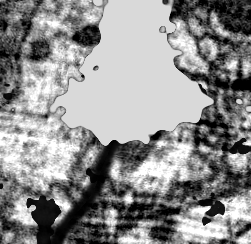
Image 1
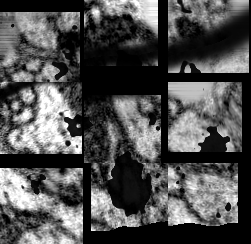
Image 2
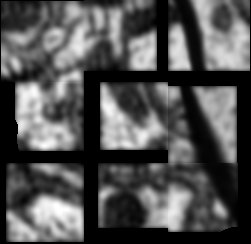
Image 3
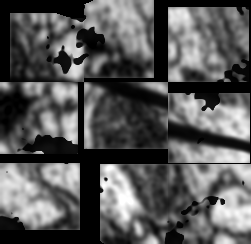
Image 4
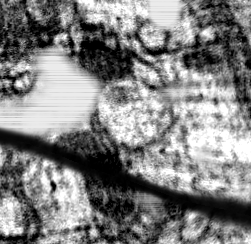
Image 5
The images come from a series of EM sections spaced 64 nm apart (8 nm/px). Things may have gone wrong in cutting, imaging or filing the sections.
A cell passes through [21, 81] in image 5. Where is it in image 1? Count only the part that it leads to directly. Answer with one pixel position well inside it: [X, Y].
[209, 48]

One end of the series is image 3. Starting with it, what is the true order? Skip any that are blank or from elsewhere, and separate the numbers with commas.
3, 1, 2, 4, 5

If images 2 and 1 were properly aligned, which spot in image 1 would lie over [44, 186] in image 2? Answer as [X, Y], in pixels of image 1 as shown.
[187, 211]

